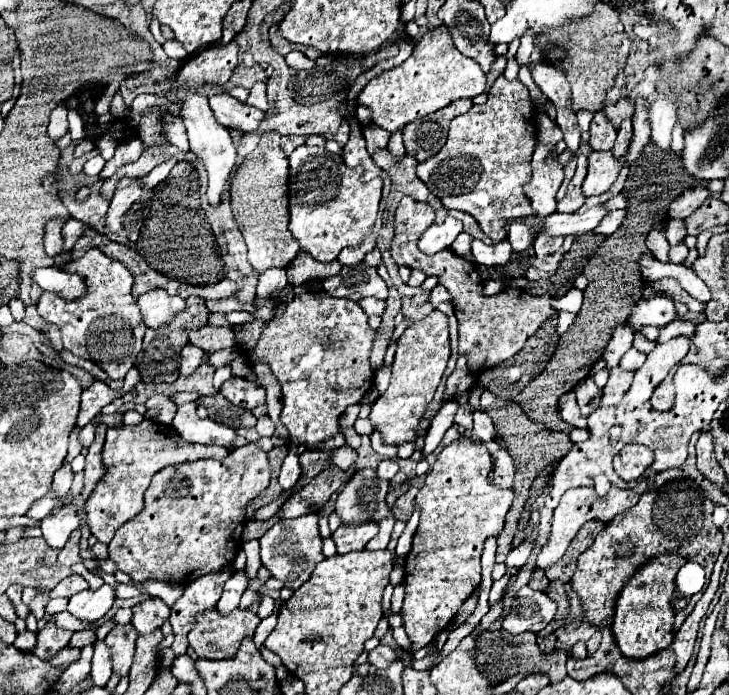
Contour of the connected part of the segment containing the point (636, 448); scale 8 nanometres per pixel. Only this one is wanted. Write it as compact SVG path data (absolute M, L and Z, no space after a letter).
M627 445L615 459L615 473L625 481L635 481L653 463L653 453L645 445Z

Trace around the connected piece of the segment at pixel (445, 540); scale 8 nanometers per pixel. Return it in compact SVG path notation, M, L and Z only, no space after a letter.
M457 439L439 453L425 485L417 493L421 521L405 561L407 593L403 601L411 654L439 635L453 621L463 601L479 587L483 545L491 535L501 535L505 515L515 499L513 489L497 487L489 481L491 471L493 457L483 443Z

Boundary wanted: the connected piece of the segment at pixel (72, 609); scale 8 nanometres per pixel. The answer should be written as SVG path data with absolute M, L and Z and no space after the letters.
M103 585L99 589L87 589L71 597L67 611L77 619L85 621L99 621L107 615L117 599L117 591L111 585Z

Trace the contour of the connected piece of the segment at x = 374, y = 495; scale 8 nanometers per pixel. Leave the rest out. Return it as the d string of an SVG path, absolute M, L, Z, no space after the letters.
M359 469L339 491L335 513L343 523L383 521L391 509L385 503L389 481L379 479L375 469Z

